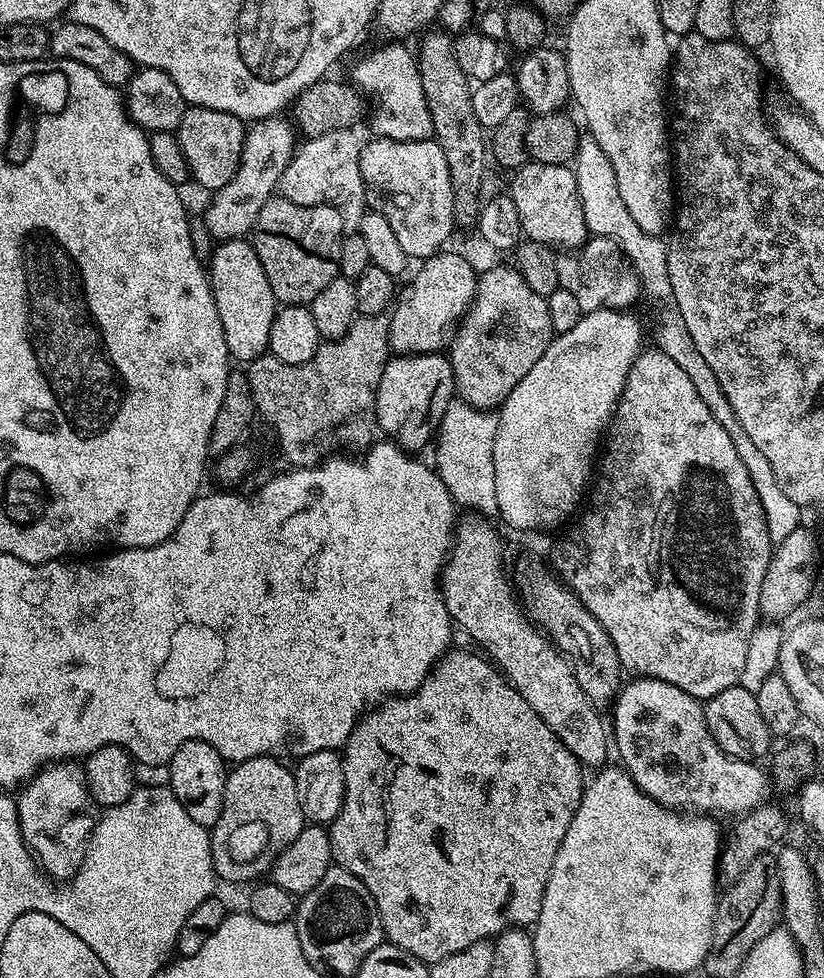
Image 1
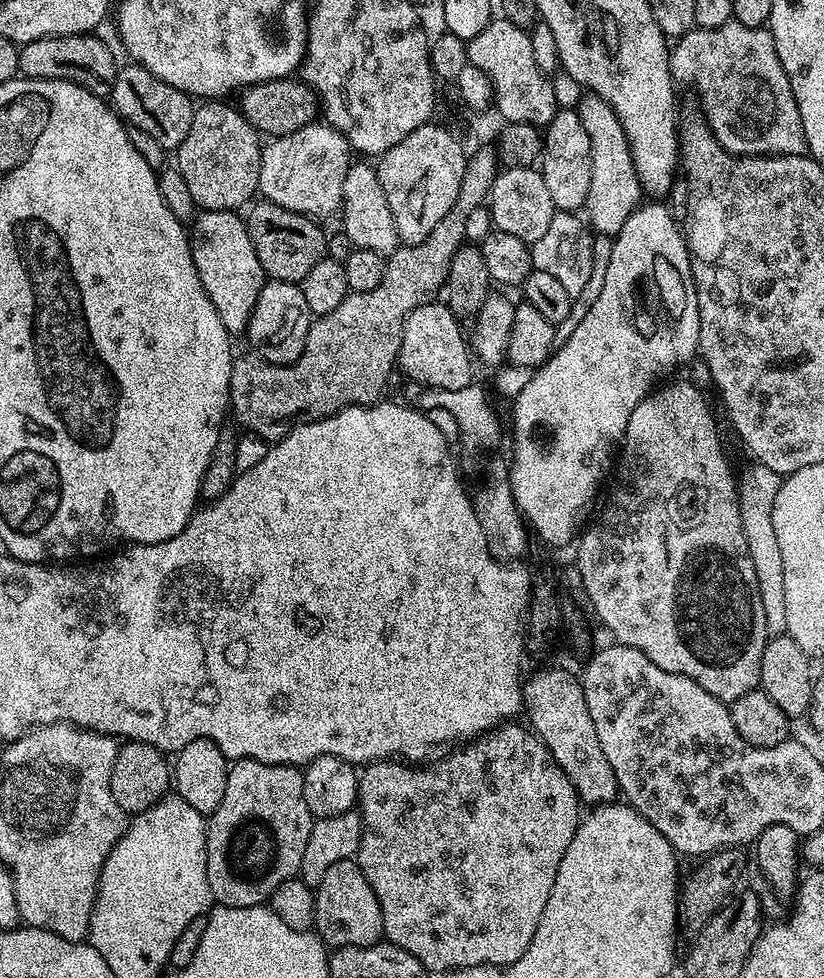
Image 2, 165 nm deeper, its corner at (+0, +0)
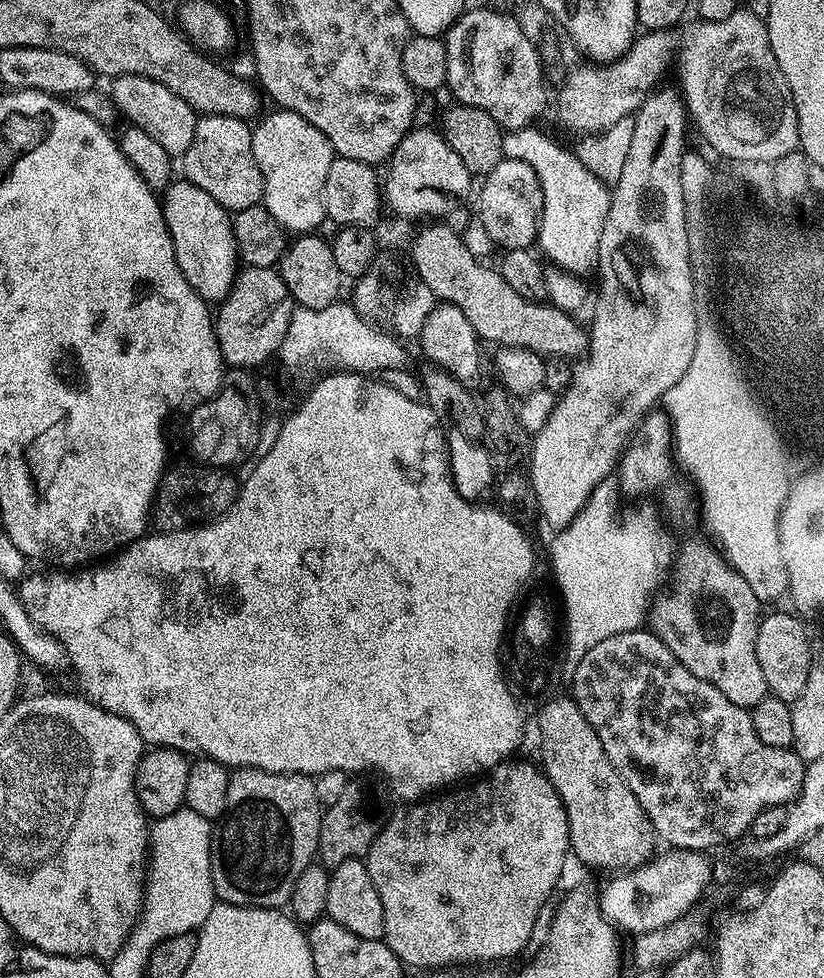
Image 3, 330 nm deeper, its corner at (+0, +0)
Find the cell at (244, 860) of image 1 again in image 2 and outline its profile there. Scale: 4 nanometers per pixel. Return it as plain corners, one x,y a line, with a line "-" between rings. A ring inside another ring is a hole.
238,760
228,769
226,794
218,802
218,810
207,817
206,878
210,882
213,901
226,908
259,908
271,901
274,890
282,882
293,879
302,866
306,842
314,817
306,806
304,774
291,764
267,764
257,760

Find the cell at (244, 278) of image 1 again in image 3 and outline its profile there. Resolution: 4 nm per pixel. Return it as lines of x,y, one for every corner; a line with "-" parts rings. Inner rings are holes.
183,178
173,179
168,185
162,194
162,207
166,230
170,230
174,254
182,274
186,274
186,282
190,282
192,289
206,301
226,299
236,285
238,269
242,264
230,213
218,206
206,190
198,190
198,186

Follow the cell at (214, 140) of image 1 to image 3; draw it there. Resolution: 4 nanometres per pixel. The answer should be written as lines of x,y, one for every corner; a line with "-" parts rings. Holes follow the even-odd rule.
222,114
200,116
194,126
194,142
182,157
183,179
190,181
198,190
206,190
218,206
230,214
246,210
261,203
264,198
264,179
258,170
252,145
252,128
249,121
230,118

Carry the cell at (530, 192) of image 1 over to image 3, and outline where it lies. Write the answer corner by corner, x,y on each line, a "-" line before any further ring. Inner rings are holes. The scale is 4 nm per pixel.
504,159
490,170
488,176
483,177
480,188
480,212
478,219
490,234
490,238
501,249
526,248
531,249
537,243
540,231
540,215
543,210
542,186
539,185
537,174
526,164
518,160

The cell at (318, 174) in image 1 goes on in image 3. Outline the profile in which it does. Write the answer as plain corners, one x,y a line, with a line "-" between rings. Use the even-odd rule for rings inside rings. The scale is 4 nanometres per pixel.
275,110
252,128
252,145
258,170
264,179
263,205
289,233
312,234
326,219
324,187
334,159
332,144
306,118
293,112

